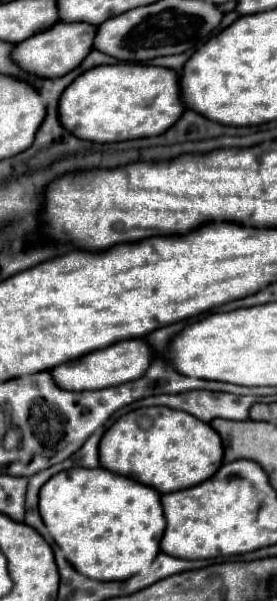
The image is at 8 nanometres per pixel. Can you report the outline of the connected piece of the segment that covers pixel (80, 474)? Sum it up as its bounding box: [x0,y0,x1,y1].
[38,467,166,581]

